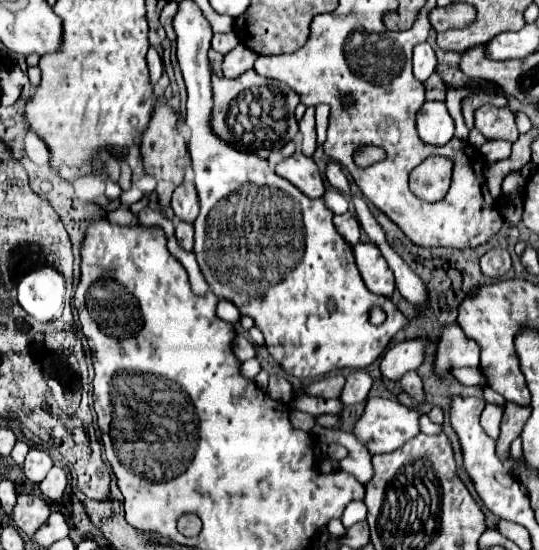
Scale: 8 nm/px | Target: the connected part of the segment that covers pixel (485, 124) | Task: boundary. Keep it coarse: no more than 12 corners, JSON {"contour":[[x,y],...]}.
{"contour":[[481,106],[475,128],[487,140],[519,137],[509,108]]}

